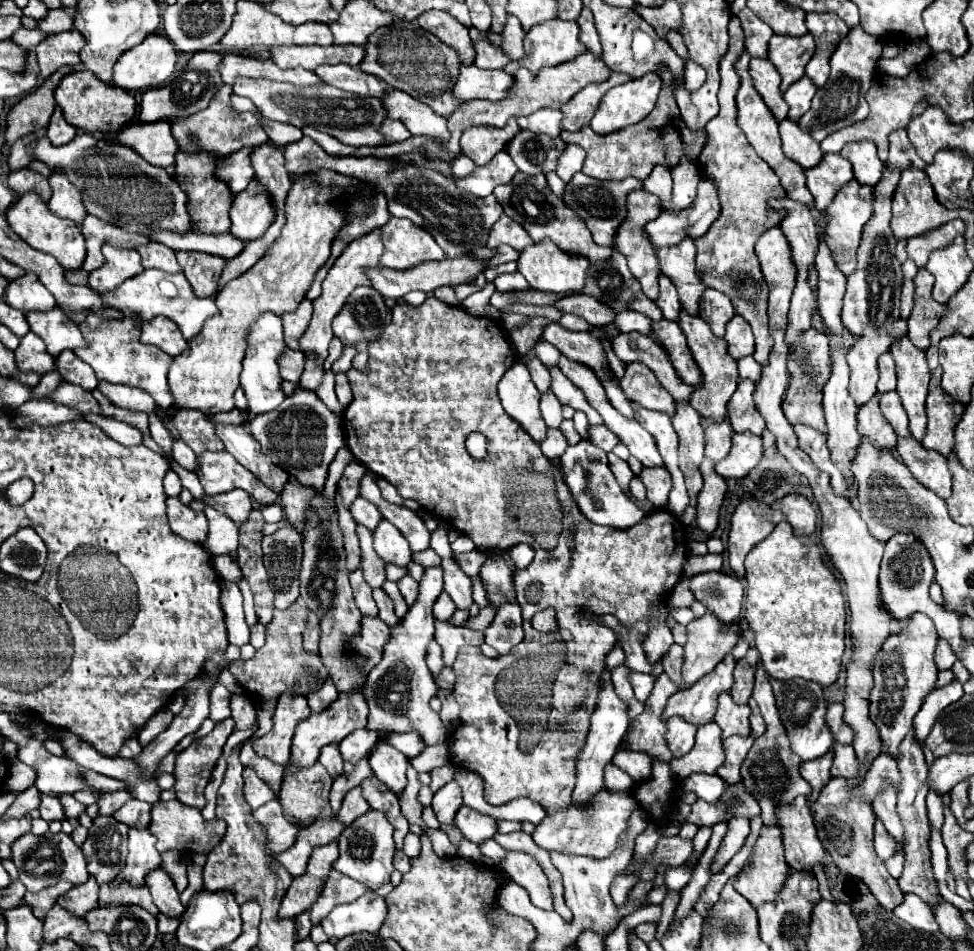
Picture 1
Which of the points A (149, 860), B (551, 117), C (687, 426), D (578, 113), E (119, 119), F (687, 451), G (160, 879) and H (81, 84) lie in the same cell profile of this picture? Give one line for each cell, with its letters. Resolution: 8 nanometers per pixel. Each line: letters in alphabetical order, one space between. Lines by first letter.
A
B
C F
D
E H
G

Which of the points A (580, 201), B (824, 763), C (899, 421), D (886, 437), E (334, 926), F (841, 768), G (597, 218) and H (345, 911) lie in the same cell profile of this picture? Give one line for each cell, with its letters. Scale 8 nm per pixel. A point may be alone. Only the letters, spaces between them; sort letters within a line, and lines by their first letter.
A G
B
C
D
E H
F

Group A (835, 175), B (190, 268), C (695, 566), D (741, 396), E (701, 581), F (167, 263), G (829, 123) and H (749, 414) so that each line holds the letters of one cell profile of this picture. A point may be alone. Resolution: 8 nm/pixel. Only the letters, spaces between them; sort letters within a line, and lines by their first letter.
A
B
C
D H
E
F
G

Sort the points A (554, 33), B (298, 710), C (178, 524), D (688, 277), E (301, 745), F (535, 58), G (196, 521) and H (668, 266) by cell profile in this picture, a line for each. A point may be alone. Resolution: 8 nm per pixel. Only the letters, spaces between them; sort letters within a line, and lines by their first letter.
A F
B
C G
D H
E

